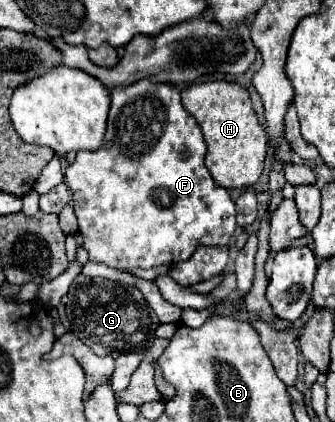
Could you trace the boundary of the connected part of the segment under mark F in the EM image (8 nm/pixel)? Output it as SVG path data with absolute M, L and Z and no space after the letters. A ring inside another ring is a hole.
M137 82L135 86L119 86L119 90L111 92L111 108L107 118L107 132L103 138L103 146L97 150L79 150L73 164L65 166L65 184L71 190L73 196L73 210L79 220L79 232L83 234L85 242L83 248L89 252L89 260L103 262L111 268L127 270L127 268L149 268L149 266L161 266L161 264L175 264L187 260L197 246L225 246L235 232L235 202L231 200L229 192L221 186L217 186L207 172L203 158L205 158L207 146L203 140L201 128L195 124L195 118L183 108L179 90L175 86L151 86L151 82Z

